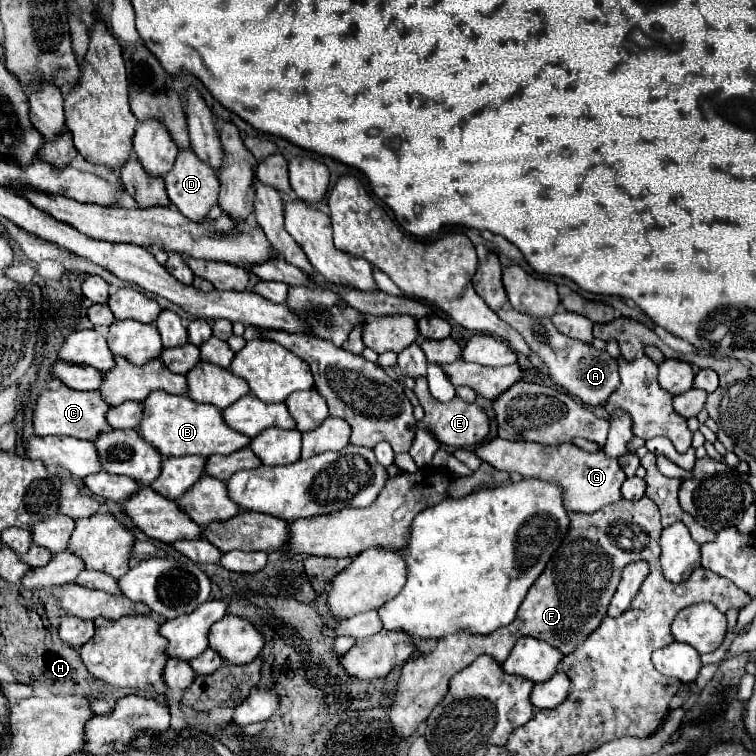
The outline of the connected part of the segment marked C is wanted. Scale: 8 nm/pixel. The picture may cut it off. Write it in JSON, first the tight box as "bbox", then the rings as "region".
{"bbox":[33,387,113,441],"region":[[[59,387],[55,391],[43,391],[37,399],[33,427],[41,437],[47,435],[71,435],[77,439],[95,441],[101,433],[111,433],[113,427],[107,423],[109,403],[101,397],[99,391],[73,391],[69,387]]]}

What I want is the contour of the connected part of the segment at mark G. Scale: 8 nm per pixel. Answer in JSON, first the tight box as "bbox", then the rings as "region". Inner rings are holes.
{"bbox":[475,439,627,513],"region":[[[493,439],[475,453],[491,463],[495,469],[501,471],[517,471],[523,477],[537,477],[545,481],[559,481],[565,493],[565,507],[575,513],[595,513],[605,505],[617,503],[621,495],[621,485],[627,479],[623,473],[619,461],[615,457],[605,455],[603,451],[599,453],[589,453],[579,449],[573,443],[561,443],[561,445],[541,445],[533,441],[507,441],[507,439]]]}

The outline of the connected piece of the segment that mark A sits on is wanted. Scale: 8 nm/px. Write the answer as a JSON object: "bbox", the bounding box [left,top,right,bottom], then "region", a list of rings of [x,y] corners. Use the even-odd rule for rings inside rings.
{"bbox":[497,305,619,407],"region":[[[505,305],[497,311],[497,315],[511,325],[531,347],[531,351],[545,363],[549,377],[563,389],[567,389],[573,397],[581,399],[585,405],[591,407],[605,407],[611,393],[619,387],[619,363],[613,359],[605,349],[595,349],[583,341],[567,337],[555,329],[549,317],[531,317],[527,313],[515,311],[511,305]]]}

